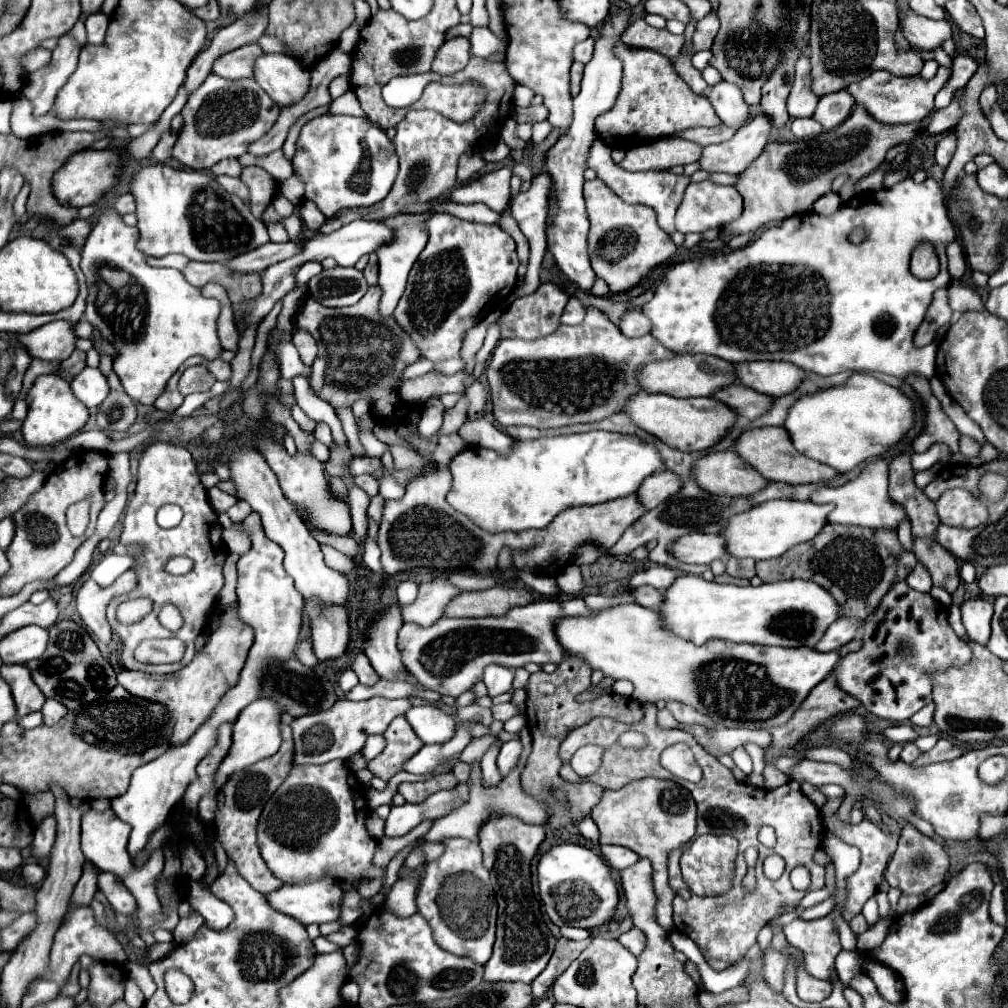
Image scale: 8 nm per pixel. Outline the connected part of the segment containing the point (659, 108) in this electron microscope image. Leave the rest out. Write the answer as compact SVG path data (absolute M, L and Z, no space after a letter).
M623 41L613 49L615 57L623 63L623 85L617 95L615 105L601 113L595 121L595 131L609 143L609 147L619 147L629 151L631 147L649 143L657 137L673 135L675 131L689 127L717 127L717 119L711 103L691 91L691 87L679 77L671 61L651 49L625 47Z

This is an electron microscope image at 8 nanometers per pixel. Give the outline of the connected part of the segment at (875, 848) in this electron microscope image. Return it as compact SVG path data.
M823 815L823 825L825 825L825 829L829 833L833 833L835 837L839 837L841 841L845 841L849 845L855 845L861 851L861 865L859 865L859 869L853 875L847 877L847 885L845 885L847 897L845 897L845 905L843 905L843 917L847 921L851 921L855 915L861 913L865 901L877 891L877 887L879 887L879 883L883 879L883 871L885 871L891 855L897 849L899 835L885 833L881 827L877 827L871 821L861 821L859 825L849 825L849 823L843 823L837 815Z

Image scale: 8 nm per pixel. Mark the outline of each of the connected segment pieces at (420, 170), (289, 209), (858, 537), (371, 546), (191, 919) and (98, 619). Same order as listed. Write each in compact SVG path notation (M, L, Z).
M471 57L469 65L461 69L459 73L451 76L440 76L435 73L435 77L431 77L429 83L435 81L443 84L461 84L470 80L481 83L489 95L487 95L485 105L481 107L481 115L477 115L469 123L455 123L437 111L423 109L423 111L409 111L407 117L395 127L397 135L393 137L393 145L399 155L399 173L389 195L383 201L369 207L363 215L365 219L383 221L383 219L401 215L403 207L411 203L427 203L427 201L439 199L443 193L447 195L455 187L455 173L457 173L459 157L469 147L477 145L481 139L495 137L499 133L499 127L511 113L513 91L517 87L505 63L489 63L487 59Z
M277 195L277 197L273 199L273 207L275 207L275 211L277 211L279 217L289 217L289 215L295 213L295 207L293 207L283 195Z
M827 523L813 539L795 545L777 559L757 561L757 575L763 581L785 581L793 577L809 579L829 591L841 607L841 617L865 621L879 605L883 595L915 569L917 559L905 551L895 529L869 529Z
M367 537L365 539L365 551L363 551L363 563L371 569L371 571L375 571L375 573L383 573L383 569L381 569L381 563L379 563L379 547Z
M191 913L187 917L181 917L175 931L173 931L173 937L175 939L191 939L193 937L193 931L197 931L197 927L203 925L203 919L199 913Z
M125 571L109 587L99 587L93 579L87 579L79 587L79 591L75 595L77 611L79 611L85 627L89 629L89 633L93 633L103 643L109 643L113 639L109 623L105 619L105 609L109 605L109 599L113 599L115 595L121 595L121 593L129 593L133 589L133 583L135 583L133 571Z

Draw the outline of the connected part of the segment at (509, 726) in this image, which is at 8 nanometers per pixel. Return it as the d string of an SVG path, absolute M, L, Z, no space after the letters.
M517 715L504 723L504 730L509 733L519 733L526 725L527 720L523 715Z

